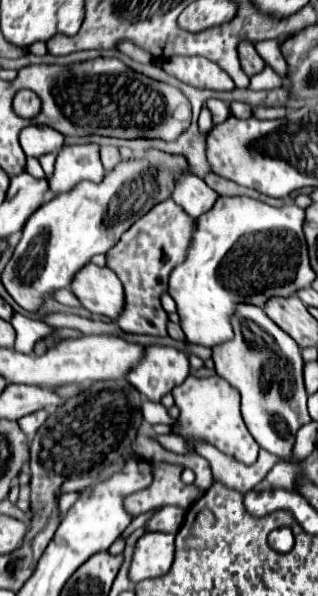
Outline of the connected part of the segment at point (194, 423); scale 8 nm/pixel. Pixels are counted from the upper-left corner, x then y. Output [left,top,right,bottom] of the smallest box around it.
[172,376,258,466]

